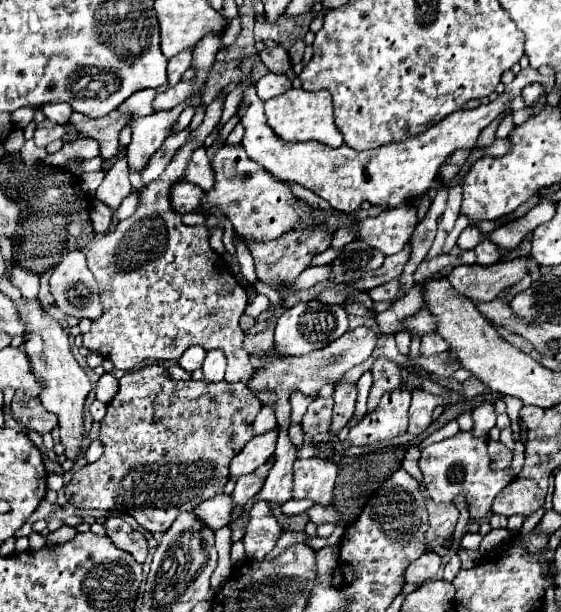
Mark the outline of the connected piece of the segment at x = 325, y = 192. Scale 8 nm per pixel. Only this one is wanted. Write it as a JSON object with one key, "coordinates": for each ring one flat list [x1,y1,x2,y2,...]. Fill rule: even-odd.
{"coordinates":[[250,84,244,88,242,94,242,124,246,128,242,146,246,154,256,160,260,166,264,166,270,174,274,174,280,180,298,182,304,188,310,188,320,198,330,202,336,210,342,212,358,212,360,204,368,200,372,206,388,206,396,208,402,204,416,204,428,190,432,188,432,182,438,178,442,164,454,154,458,148,474,148,480,132,504,110,506,96,498,96,494,102,486,102,474,110,460,110,444,120,436,122,428,130,416,136,408,136,406,140,384,144,374,150,350,150,346,144,338,148,330,148,326,144,318,142,300,142,290,144,278,138,272,128,266,124,264,116,264,102,258,98,256,88]]}

